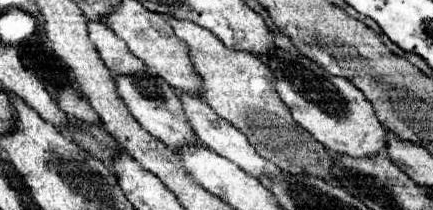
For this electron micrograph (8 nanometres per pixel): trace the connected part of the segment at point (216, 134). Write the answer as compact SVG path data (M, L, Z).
M178 92L178 96L180 96L182 104L184 104L186 116L188 116L188 120L190 120L190 124L192 124L196 136L200 138L200 142L202 142L204 146L208 146L210 150L214 150L214 152L220 154L220 156L226 156L226 160L234 162L240 170L244 170L246 174L250 174L250 176L254 176L254 178L258 178L258 180L270 178L270 174L266 172L266 160L256 152L256 148L248 142L248 138L246 138L242 132L238 132L230 122L222 120L212 108L208 108L208 104L206 104L204 100L200 100L200 98L192 96L192 94L182 94L182 92Z

